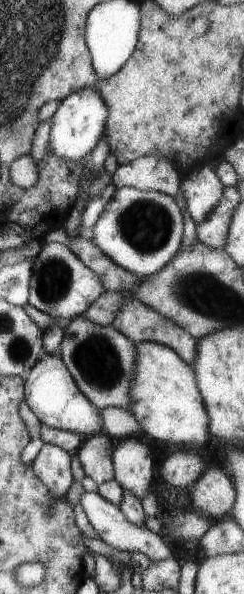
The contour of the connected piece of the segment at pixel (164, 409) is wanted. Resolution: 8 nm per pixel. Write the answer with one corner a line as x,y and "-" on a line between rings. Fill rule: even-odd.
135,343
135,372
129,386
129,412
149,436
171,444
207,444
209,413
197,382
197,371
168,346

